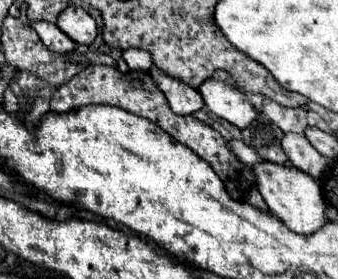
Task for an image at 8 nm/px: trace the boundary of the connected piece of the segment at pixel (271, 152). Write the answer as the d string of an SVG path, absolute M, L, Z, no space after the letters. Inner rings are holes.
M263 114L243 130L243 142L251 146L263 160L273 164L287 164L287 156L281 148L281 138L283 130Z

